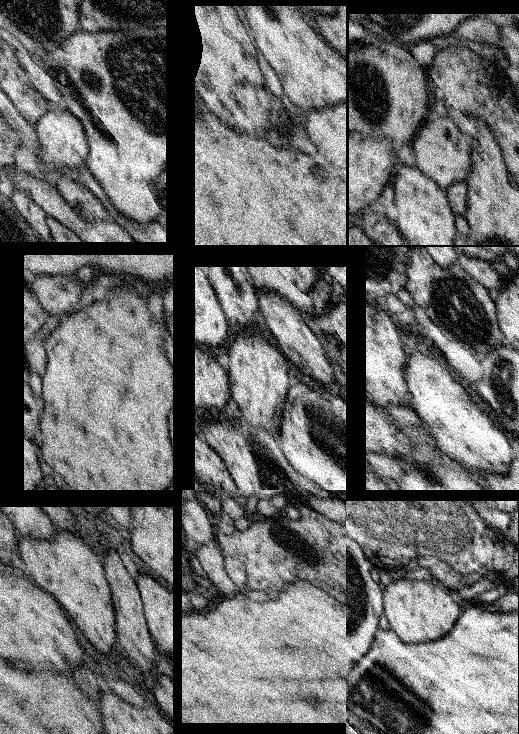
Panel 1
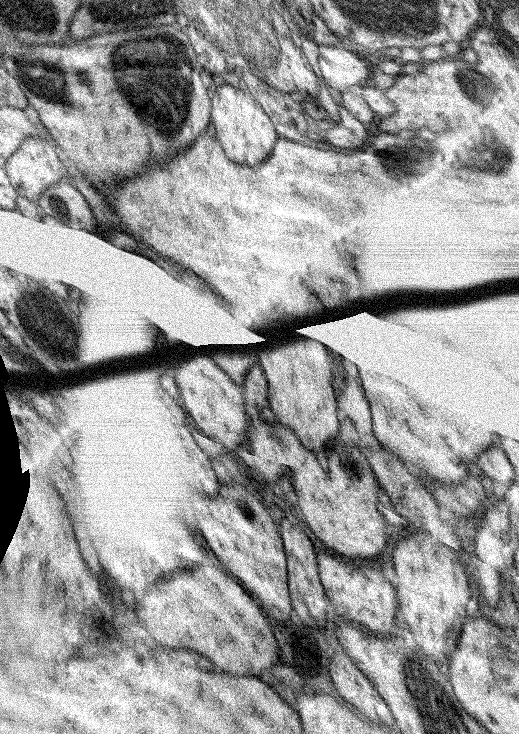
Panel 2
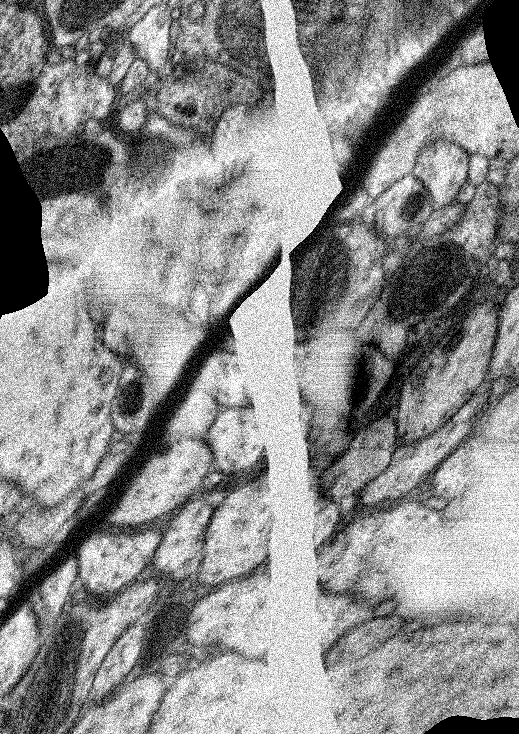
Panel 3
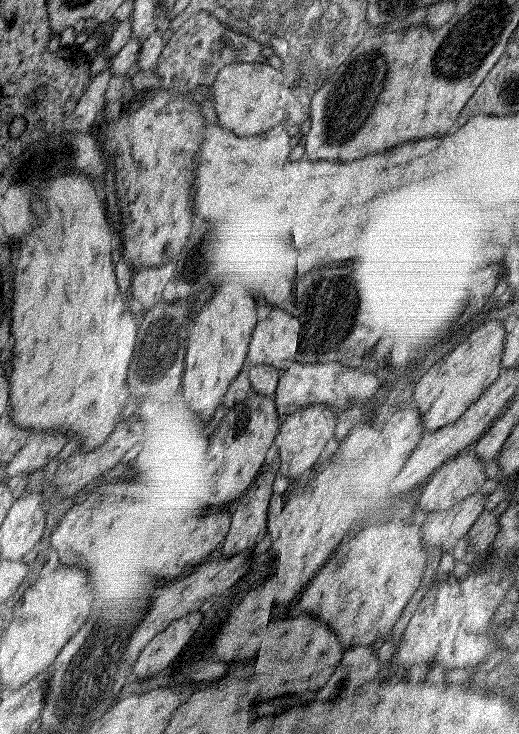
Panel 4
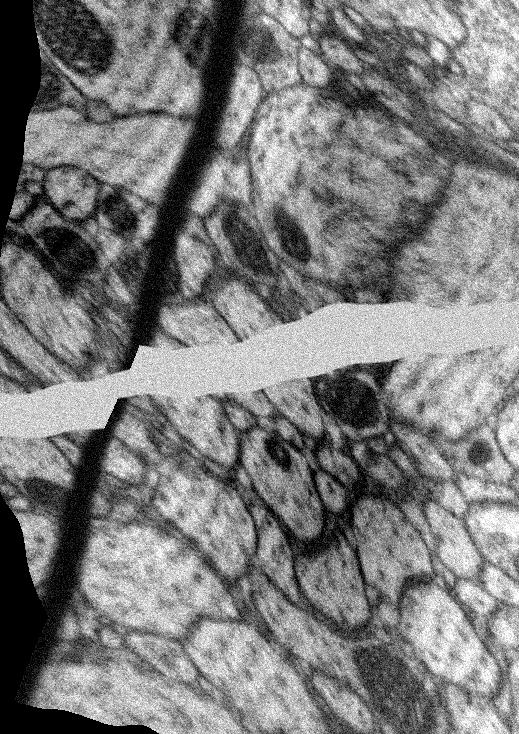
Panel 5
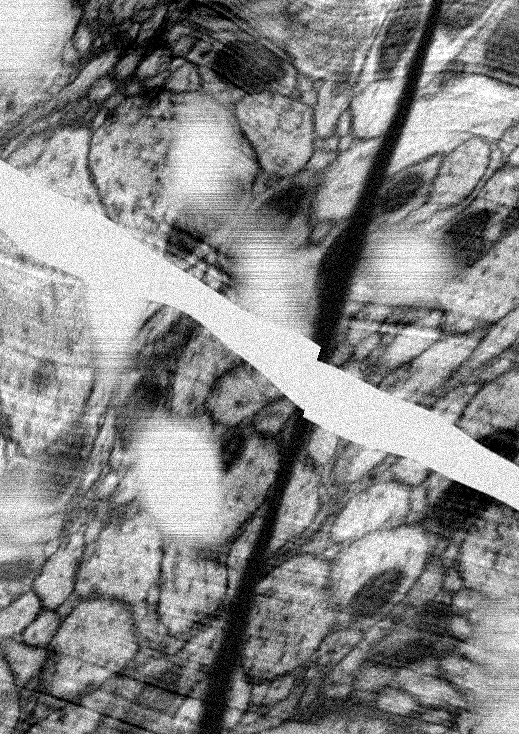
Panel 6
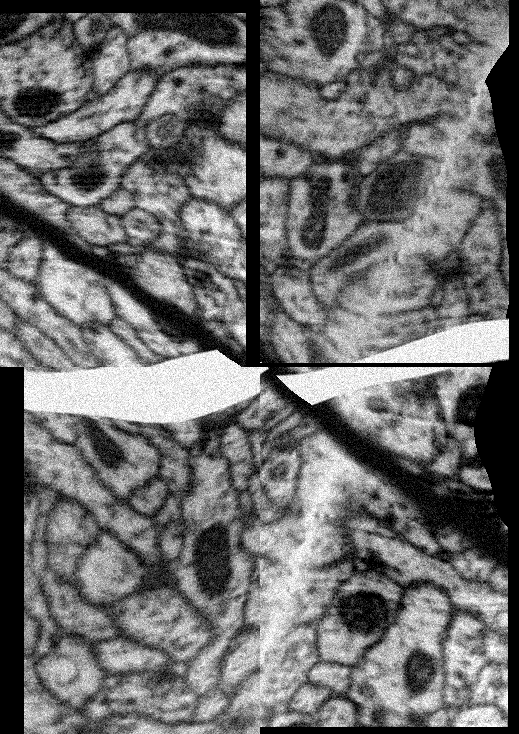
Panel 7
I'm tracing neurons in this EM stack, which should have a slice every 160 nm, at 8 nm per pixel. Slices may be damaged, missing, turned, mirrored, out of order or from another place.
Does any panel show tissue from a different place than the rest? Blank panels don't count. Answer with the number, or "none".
7

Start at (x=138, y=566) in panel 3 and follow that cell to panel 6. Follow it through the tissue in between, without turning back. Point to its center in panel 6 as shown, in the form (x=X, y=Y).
(x=192, y=586)

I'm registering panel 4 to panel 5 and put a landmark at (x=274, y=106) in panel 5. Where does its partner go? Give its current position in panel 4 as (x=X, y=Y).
(x=197, y=100)

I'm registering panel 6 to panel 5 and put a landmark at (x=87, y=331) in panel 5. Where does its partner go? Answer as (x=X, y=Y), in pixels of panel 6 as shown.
(x=433, y=323)

